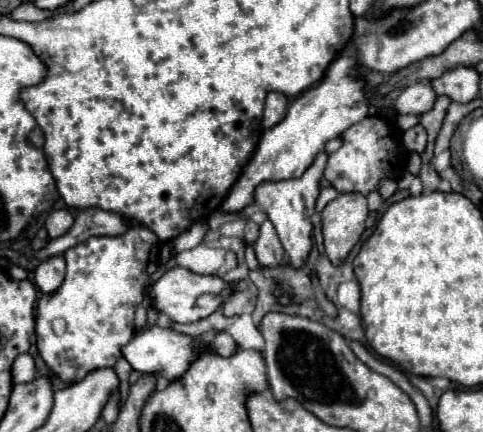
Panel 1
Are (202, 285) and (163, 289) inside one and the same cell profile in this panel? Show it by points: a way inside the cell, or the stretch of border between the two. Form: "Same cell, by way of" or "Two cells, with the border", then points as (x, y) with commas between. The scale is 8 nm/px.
Same cell, by way of (182, 288)

